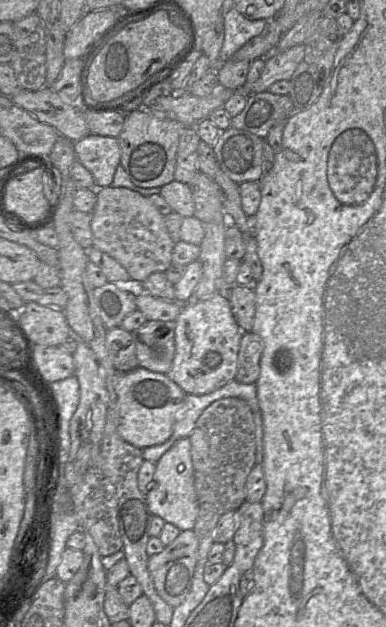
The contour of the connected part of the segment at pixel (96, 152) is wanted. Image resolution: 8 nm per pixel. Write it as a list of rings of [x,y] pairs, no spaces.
[[[90,133],[74,142],[74,152],[76,160],[93,176],[95,189],[111,186],[121,156],[117,137]]]

